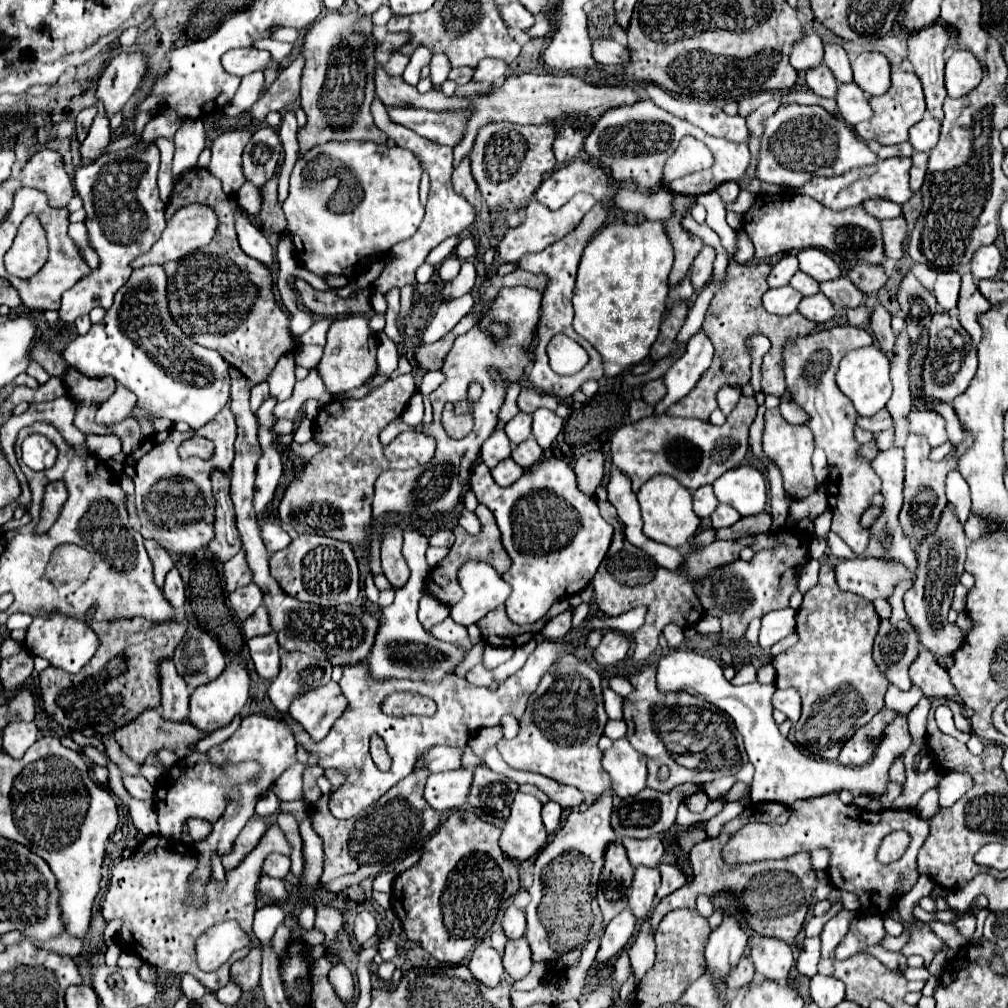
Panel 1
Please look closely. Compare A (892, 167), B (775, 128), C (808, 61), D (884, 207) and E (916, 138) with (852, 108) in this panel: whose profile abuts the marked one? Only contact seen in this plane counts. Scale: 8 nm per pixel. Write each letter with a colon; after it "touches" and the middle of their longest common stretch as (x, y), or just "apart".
A: apart
B: touches (845, 121)
C: apart
D: apart
E: apart

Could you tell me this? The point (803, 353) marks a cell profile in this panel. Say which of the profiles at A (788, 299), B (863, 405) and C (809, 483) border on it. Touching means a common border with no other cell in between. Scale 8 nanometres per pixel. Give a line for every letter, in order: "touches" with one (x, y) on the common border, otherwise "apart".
A: apart
B: touches (837, 383)
C: touches (812, 435)

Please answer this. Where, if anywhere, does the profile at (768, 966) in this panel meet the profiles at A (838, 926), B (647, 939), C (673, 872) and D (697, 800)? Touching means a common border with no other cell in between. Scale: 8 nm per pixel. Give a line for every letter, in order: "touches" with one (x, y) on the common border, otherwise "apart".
A: apart
B: apart
C: apart
D: apart

